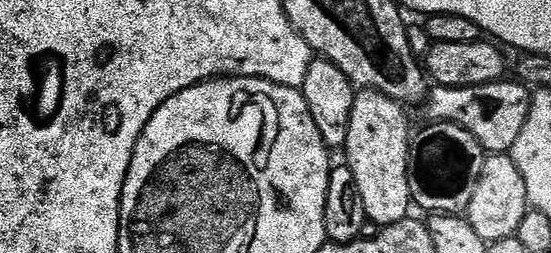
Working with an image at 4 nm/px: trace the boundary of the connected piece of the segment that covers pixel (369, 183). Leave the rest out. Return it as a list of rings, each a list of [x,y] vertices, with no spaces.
[[[374,89],[356,92],[353,103],[353,115],[349,115],[349,135],[345,146],[345,164],[353,171],[353,179],[357,179],[357,191],[361,191],[363,206],[367,212],[368,222],[375,227],[392,225],[398,221],[408,220],[410,209],[413,209],[411,192],[409,191],[409,175],[407,174],[407,156],[411,150],[413,128],[407,122],[408,110],[402,104],[389,99]]]

